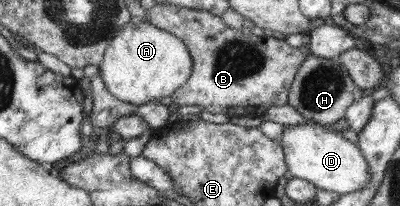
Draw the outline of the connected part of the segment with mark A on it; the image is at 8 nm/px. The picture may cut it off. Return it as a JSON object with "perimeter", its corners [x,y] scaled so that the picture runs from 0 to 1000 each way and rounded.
{"perimeter":[[[328,97],[280,184],[245,350],[288,476],[350,510],[428,466],[480,369],[480,320],[478,252],[450,184],[373,107]]]}

